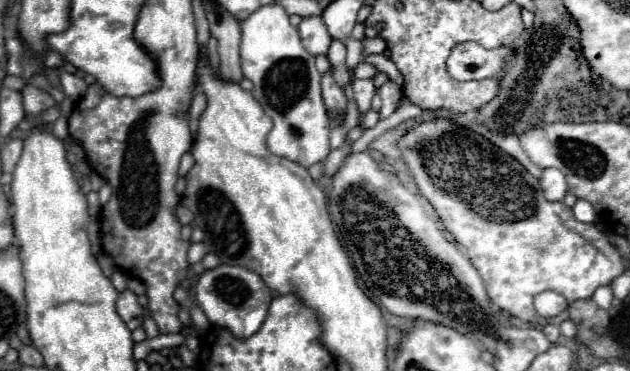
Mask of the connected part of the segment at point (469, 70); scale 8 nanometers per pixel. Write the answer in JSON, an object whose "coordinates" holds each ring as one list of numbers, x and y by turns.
{"coordinates":[[458,43,446,59,448,73,456,81,472,79,502,79,508,63,516,57,516,45,484,49,478,43]]}

